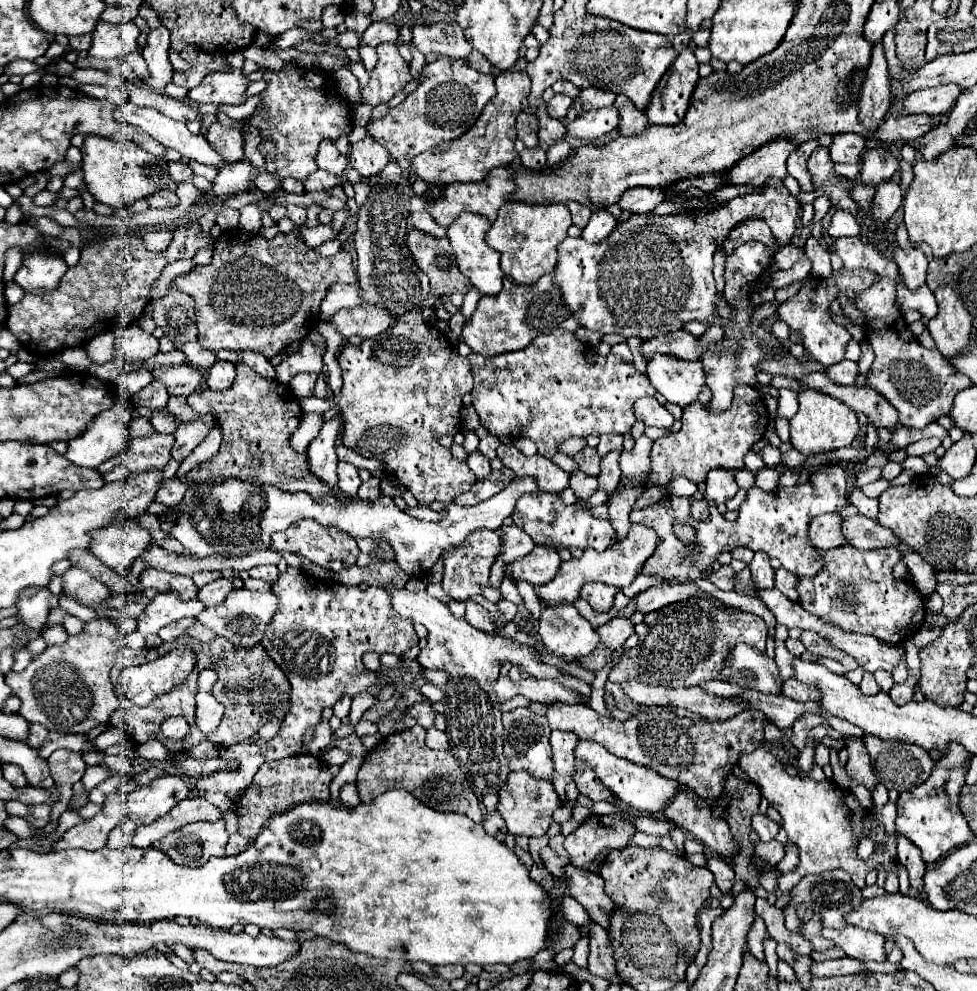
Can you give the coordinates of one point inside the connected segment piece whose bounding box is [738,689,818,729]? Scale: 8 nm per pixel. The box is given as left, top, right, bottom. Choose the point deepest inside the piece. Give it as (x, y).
(781, 710)

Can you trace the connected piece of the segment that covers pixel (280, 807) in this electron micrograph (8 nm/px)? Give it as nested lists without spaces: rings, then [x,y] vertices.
[[[308,753],[264,763],[258,769],[258,773],[254,775],[252,785],[236,801],[238,833],[248,839],[254,839],[264,829],[266,821],[272,815],[290,811],[292,807],[296,807],[300,803],[328,801],[330,799],[330,791],[328,791],[330,781],[332,781],[332,773],[328,771],[328,765],[320,757],[314,757]]]

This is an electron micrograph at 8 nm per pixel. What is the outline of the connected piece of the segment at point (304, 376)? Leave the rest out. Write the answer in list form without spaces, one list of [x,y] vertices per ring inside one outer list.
[[[300,373],[290,381],[290,389],[296,397],[310,397],[316,379],[318,379],[316,373]]]

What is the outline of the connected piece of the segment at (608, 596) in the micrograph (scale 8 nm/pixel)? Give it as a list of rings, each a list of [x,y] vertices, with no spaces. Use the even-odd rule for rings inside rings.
[[[588,583],[582,589],[582,599],[588,601],[596,613],[604,613],[612,609],[616,593],[618,593],[616,587],[608,587],[602,583]]]

